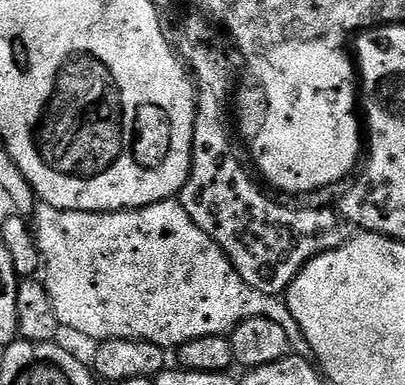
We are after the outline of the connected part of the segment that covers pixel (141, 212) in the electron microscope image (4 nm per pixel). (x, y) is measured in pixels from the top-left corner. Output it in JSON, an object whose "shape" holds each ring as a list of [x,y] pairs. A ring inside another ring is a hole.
{"shape":[[[179,199],[163,200],[145,208],[130,208],[127,212],[75,212],[74,210],[58,210],[54,206],[41,203],[34,213],[34,231],[36,245],[40,248],[42,257],[42,279],[46,290],[50,294],[50,302],[54,302],[54,314],[58,314],[58,322],[67,331],[69,328],[70,331],[77,332],[78,335],[85,336],[88,340],[96,340],[95,342],[145,340],[162,349],[175,350],[181,344],[194,342],[194,338],[228,336],[242,322],[246,322],[250,318],[262,317],[269,318],[270,321],[276,322],[282,330],[285,330],[286,338],[290,341],[289,351],[293,355],[302,357],[303,360],[312,363],[316,361],[314,348],[310,345],[310,341],[306,339],[306,334],[302,333],[301,326],[295,321],[294,314],[291,314],[287,301],[280,296],[263,294],[260,290],[254,290],[254,286],[246,283],[238,274],[238,270],[234,270],[230,258],[225,254],[223,248],[218,246],[218,242],[214,242],[214,238],[210,238],[210,234],[203,232],[192,221],[190,214],[186,214],[186,210],[180,204]]]}

